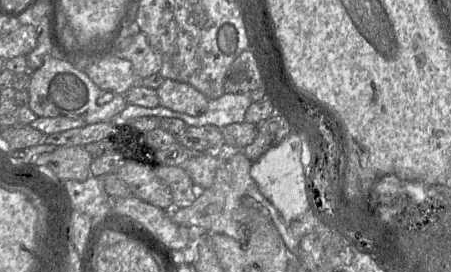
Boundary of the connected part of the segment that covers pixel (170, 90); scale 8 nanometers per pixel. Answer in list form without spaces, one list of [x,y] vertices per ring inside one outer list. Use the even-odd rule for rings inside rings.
[[[165,79],[156,92],[160,105],[172,111],[189,116],[201,116],[207,111],[208,98],[187,83]]]

